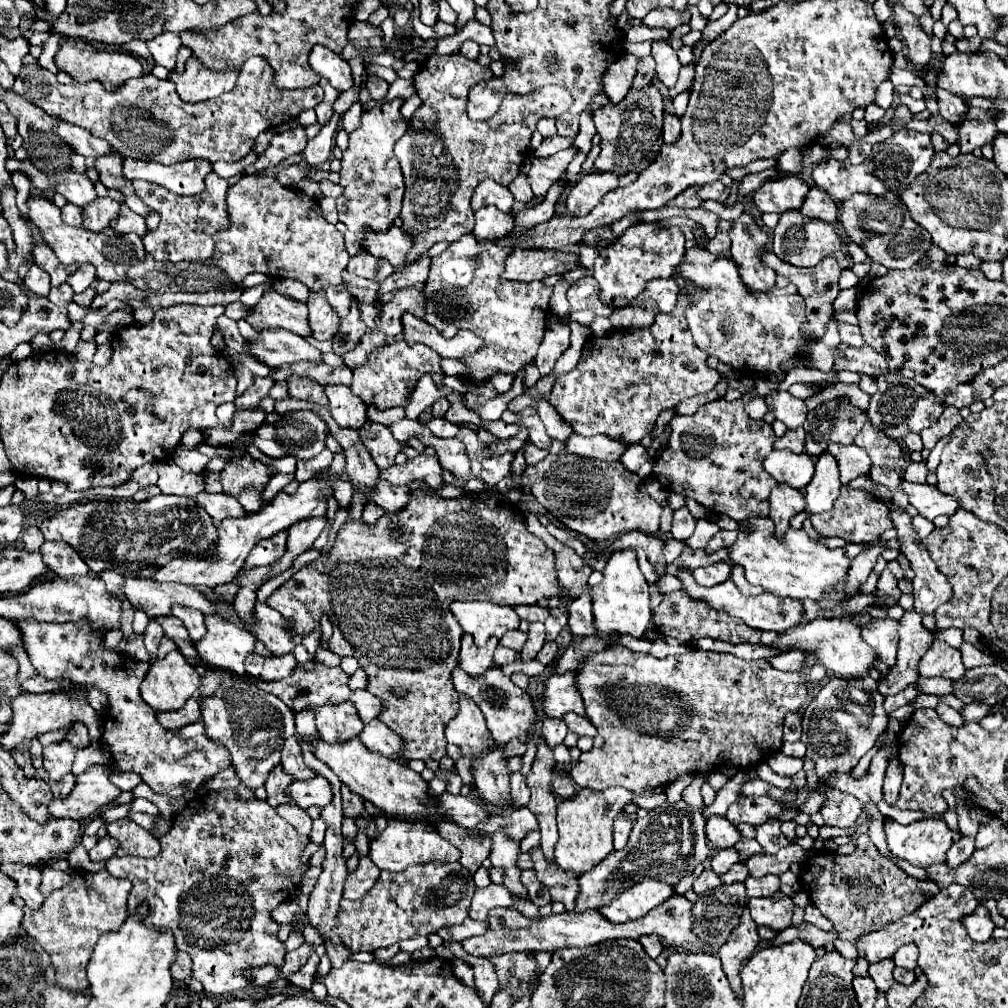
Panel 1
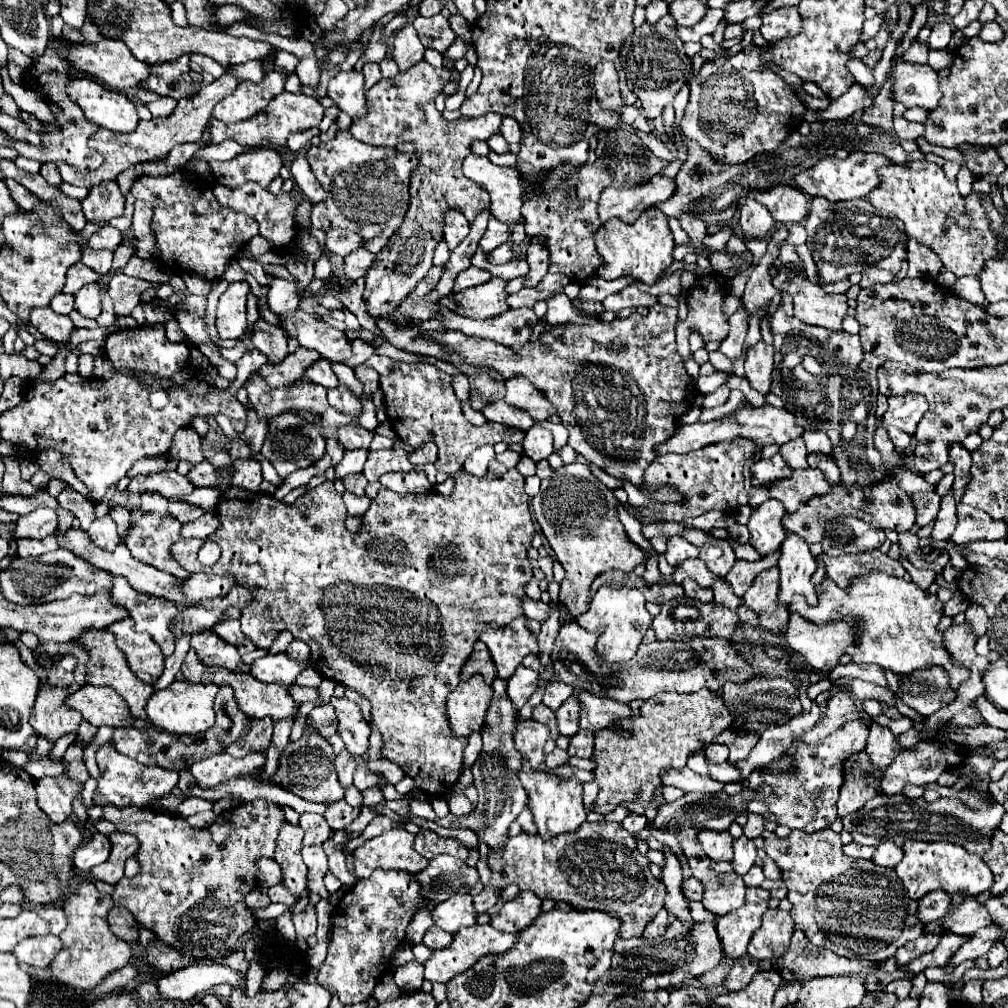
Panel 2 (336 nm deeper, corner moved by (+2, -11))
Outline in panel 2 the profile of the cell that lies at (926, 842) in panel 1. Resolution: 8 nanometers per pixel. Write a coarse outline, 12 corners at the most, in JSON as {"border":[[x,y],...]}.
{"border":[[904,843],[894,867],[910,899],[988,891],[992,871],[964,847]]}

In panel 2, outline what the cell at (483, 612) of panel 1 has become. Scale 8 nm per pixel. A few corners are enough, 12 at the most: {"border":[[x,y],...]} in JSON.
{"border":[[526,617],[508,627],[486,627],[500,679],[514,675],[526,655],[540,655]]}

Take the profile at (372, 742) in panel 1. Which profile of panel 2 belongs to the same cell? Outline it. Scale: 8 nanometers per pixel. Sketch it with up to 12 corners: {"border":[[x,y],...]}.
{"border":[[332,697],[338,733],[352,755],[368,749],[370,727],[358,705]]}

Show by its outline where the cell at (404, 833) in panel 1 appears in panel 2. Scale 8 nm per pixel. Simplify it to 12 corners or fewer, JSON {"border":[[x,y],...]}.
{"border":[[384,831],[354,851],[354,875],[400,869],[414,875],[428,859],[414,835]]}

